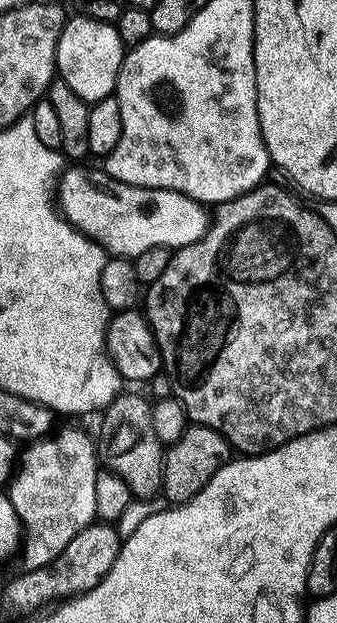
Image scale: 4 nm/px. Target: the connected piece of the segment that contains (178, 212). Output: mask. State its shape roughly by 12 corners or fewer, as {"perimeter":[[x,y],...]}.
{"perimeter":[[71,167],[63,218],[112,257],[188,248],[213,223],[180,192]]}

